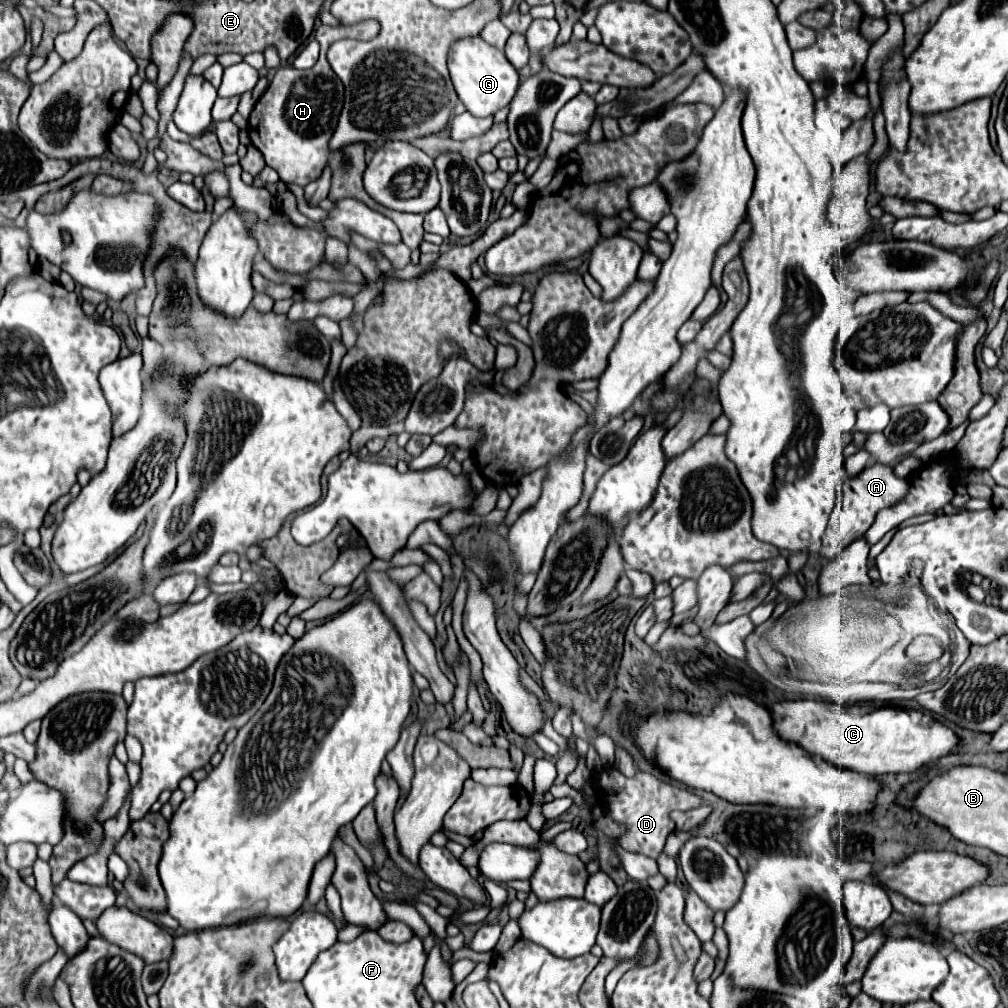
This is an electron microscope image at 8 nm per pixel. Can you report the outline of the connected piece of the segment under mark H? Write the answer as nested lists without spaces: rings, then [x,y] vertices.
[[[318,26],[314,32],[314,38],[320,42],[320,60],[314,64],[314,68],[308,72],[288,72],[286,66],[278,68],[270,86],[260,96],[260,100],[256,102],[248,118],[248,134],[252,144],[264,154],[266,164],[274,168],[280,174],[280,180],[286,184],[290,184],[290,178],[292,178],[294,184],[304,188],[308,182],[312,182],[312,178],[320,176],[320,170],[328,162],[328,140],[332,138],[332,132],[336,130],[336,124],[338,124],[338,116],[344,102],[344,86],[340,78],[336,78],[336,74],[332,72],[326,60],[326,50],[332,42],[340,38],[348,38],[348,36],[350,36],[350,26]]]

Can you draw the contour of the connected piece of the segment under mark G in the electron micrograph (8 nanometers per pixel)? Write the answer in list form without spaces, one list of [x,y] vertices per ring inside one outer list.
[[[480,36],[456,42],[448,56],[448,70],[458,98],[462,100],[466,110],[476,118],[494,116],[498,110],[508,106],[520,84],[520,76],[504,56],[504,52],[486,44]]]

